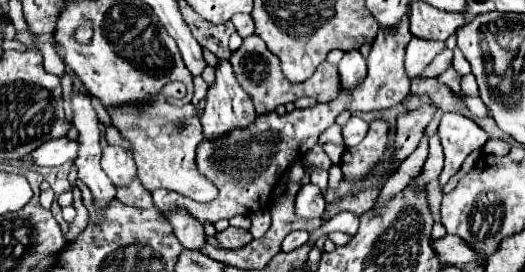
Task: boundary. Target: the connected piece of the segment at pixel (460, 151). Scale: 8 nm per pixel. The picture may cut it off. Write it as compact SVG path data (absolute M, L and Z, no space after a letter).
M450 112L444 114L440 124L438 124L438 136L444 148L444 170L440 174L440 186L444 188L446 182L458 172L458 168L462 166L464 158L478 150L480 146L486 144L486 140L490 140L490 136L470 118L458 114L458 112Z

